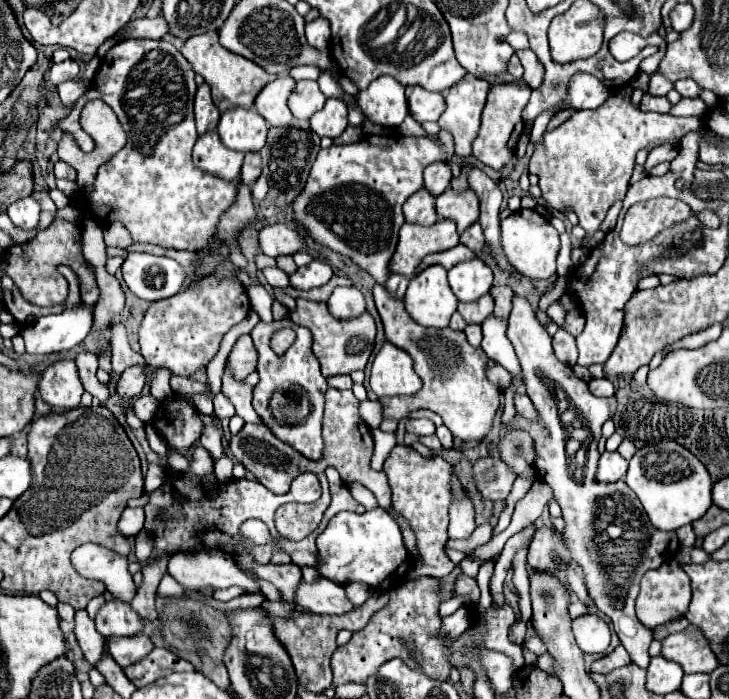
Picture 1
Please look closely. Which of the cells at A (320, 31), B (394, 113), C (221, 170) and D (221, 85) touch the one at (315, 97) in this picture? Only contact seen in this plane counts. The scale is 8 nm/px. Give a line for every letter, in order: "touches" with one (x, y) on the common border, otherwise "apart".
A: apart
B: apart
C: apart
D: apart

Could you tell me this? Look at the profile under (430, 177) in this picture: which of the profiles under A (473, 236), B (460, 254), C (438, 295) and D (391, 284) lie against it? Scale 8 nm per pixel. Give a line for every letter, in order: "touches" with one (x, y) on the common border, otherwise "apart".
A: apart
B: apart
C: apart
D: apart

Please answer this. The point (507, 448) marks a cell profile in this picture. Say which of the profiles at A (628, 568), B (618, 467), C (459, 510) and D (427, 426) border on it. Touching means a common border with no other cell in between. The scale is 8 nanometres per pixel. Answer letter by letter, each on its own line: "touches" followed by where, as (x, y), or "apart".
A: touches (534, 445)
B: apart
C: apart
D: apart

